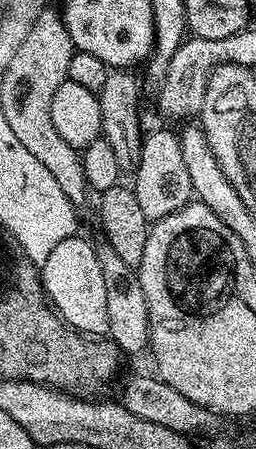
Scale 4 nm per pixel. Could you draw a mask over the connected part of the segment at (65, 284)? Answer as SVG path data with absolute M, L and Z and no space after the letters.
M81 235L63 239L39 266L41 286L53 309L70 329L86 335L105 335L109 331L107 290L94 246L93 241L84 241Z

